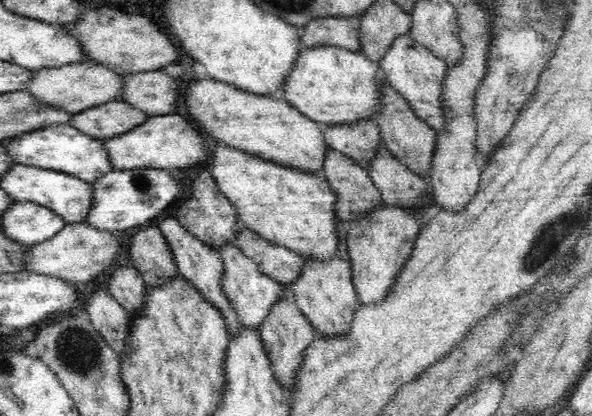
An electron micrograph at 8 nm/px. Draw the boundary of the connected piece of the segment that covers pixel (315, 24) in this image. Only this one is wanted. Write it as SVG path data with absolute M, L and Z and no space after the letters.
M358 16L325 17L311 19L309 24L299 28L303 48L329 45L359 52L361 43L361 25Z

